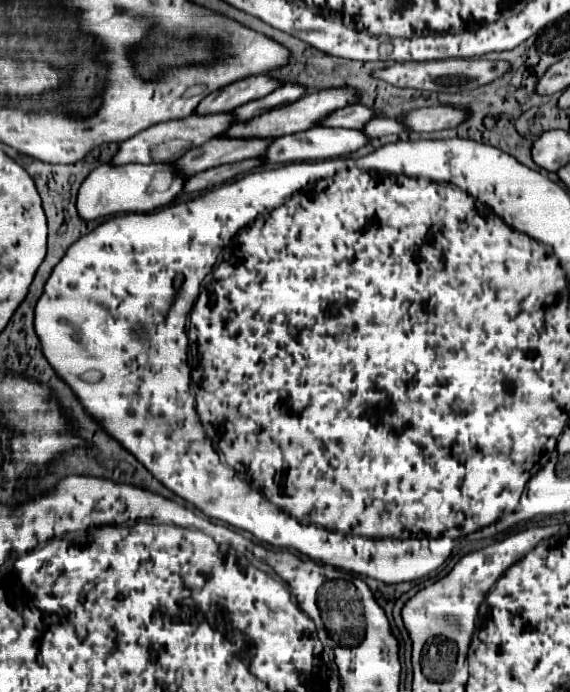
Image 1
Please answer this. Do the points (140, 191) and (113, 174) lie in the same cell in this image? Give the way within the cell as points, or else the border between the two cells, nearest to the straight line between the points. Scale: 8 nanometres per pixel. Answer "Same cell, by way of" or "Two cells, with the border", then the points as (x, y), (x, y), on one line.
Same cell, by way of (126, 188)

